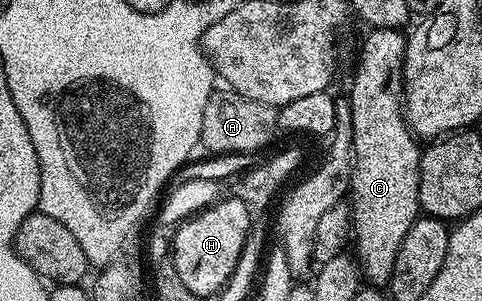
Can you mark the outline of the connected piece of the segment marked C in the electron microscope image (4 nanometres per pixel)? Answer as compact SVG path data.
M372 28L367 31L364 43L360 46L360 55L356 58L356 71L352 74L352 95L350 101L352 104L352 181L350 183L350 213L352 215L352 230L354 231L354 257L359 265L361 275L369 283L387 284L392 278L394 272L394 260L398 260L398 248L402 246L402 240L406 240L406 232L416 223L417 218L421 217L420 209L420 155L421 147L418 145L418 139L413 134L408 122L404 118L404 44L405 35L400 30L391 30L382 28L381 30Z

